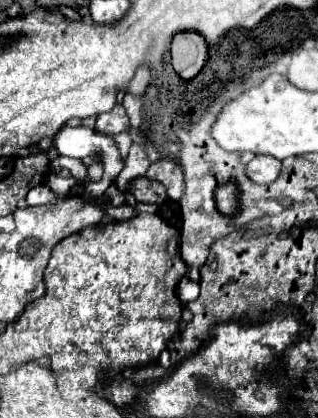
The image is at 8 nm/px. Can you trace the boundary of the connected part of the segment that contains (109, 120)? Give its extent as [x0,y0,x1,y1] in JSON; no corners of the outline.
[95,105,131,135]

